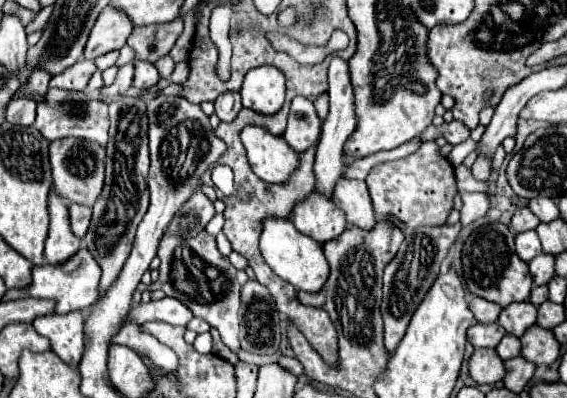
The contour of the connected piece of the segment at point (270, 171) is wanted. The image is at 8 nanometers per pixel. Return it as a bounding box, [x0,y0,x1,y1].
[241,125,299,183]

